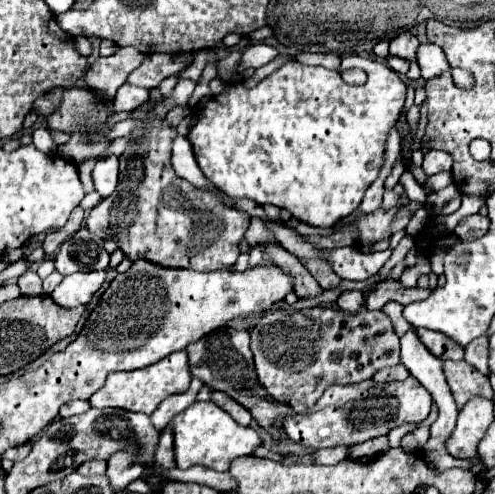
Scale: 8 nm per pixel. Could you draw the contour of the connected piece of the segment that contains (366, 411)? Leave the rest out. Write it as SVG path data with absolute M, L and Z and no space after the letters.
M412 375L406 381L376 383L372 379L358 385L332 385L308 413L294 413L286 419L286 435L304 447L356 445L368 439L388 435L390 429L404 423L420 423L430 415L432 397Z

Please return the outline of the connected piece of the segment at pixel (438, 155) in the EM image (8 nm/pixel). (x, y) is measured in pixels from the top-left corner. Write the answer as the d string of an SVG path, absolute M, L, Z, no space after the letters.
M428 151L424 155L424 173L426 175L436 175L436 173L442 173L442 171L450 171L452 169L452 157L444 151Z

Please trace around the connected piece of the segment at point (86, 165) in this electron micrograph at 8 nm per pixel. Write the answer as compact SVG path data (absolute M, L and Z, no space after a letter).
M92 157L92 159L88 159L88 161L84 161L84 163L78 165L80 179L82 179L82 183L84 183L84 187L86 187L88 193L94 191L94 185L92 185L92 169L94 169L94 163L96 163L96 159Z

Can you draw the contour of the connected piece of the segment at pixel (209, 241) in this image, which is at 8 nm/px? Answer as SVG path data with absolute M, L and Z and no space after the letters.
M166 119L148 121L146 127L138 127L130 135L130 145L120 155L120 183L118 189L102 199L88 215L86 227L100 239L112 239L124 251L124 255L134 263L136 259L146 259L164 267L186 267L196 271L216 271L228 269L236 263L240 249L238 243L244 237L250 217L234 207L226 207L218 195L210 191L200 191L192 183L176 177L170 165L170 149L176 129Z

